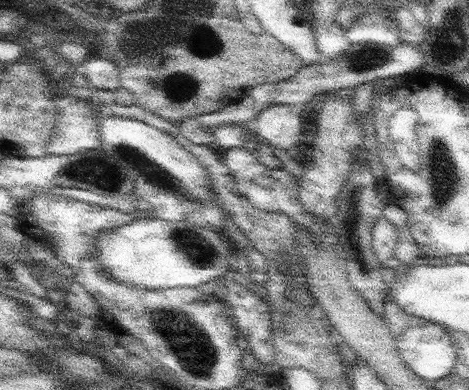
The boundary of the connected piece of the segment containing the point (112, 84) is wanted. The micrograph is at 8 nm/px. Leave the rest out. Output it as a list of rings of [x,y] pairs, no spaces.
[[[89,56],[80,65],[80,71],[87,77],[92,89],[104,89],[114,92],[121,88],[120,69],[111,59]]]

